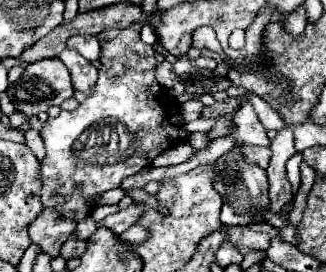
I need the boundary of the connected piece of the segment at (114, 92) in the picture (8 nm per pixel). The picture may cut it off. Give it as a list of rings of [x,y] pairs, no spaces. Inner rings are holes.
[[[134,23],[132,27],[126,27],[126,29],[108,29],[108,31],[100,31],[100,47],[102,47],[102,55],[100,55],[100,77],[98,77],[98,83],[96,83],[96,89],[94,89],[94,95],[90,95],[76,111],[62,111],[58,117],[54,119],[48,119],[48,123],[44,123],[44,129],[42,129],[42,139],[44,139],[44,145],[46,145],[46,159],[40,163],[40,171],[42,171],[42,205],[44,207],[56,207],[64,217],[70,217],[70,219],[76,219],[76,221],[82,221],[88,217],[88,203],[86,199],[88,197],[94,197],[94,195],[102,195],[104,191],[108,189],[116,189],[120,187],[122,179],[130,177],[130,175],[136,175],[140,173],[144,167],[148,167],[148,163],[152,163],[160,153],[164,153],[166,149],[178,145],[178,143],[184,143],[188,137],[190,137],[190,131],[184,129],[184,117],[180,113],[180,109],[176,109],[174,105],[170,105],[168,97],[162,95],[162,87],[160,83],[156,81],[156,65],[160,61],[164,61],[164,55],[158,53],[152,45],[146,45],[142,39],[140,39],[140,25]]]

